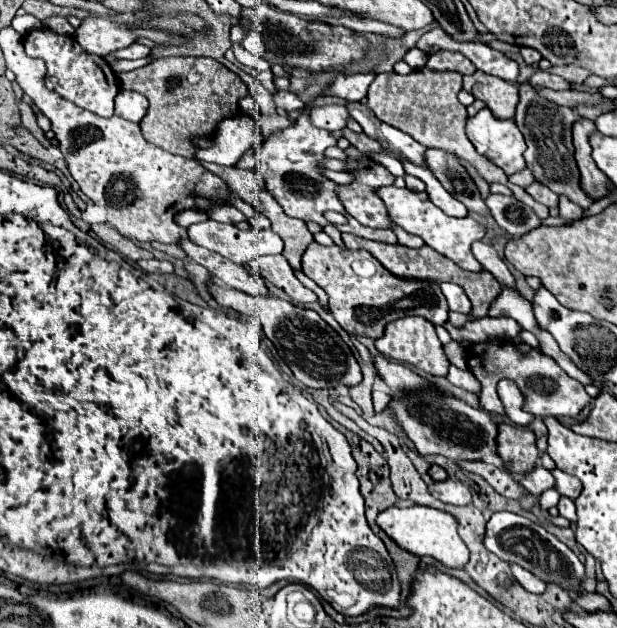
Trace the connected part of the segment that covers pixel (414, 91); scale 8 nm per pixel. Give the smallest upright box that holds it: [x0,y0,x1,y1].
[368,68,548,218]

